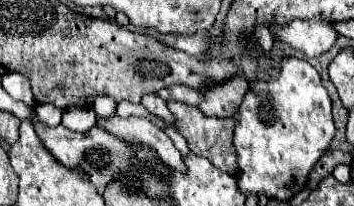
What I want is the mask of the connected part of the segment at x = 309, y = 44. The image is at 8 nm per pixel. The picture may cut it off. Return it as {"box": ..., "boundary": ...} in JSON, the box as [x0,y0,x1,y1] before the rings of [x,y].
{"box":[276,16,338,56],"boundary":[[[316,16],[312,20],[292,20],[290,24],[276,26],[276,38],[304,52],[306,56],[320,56],[328,52],[338,40],[338,32],[332,22]]]}

